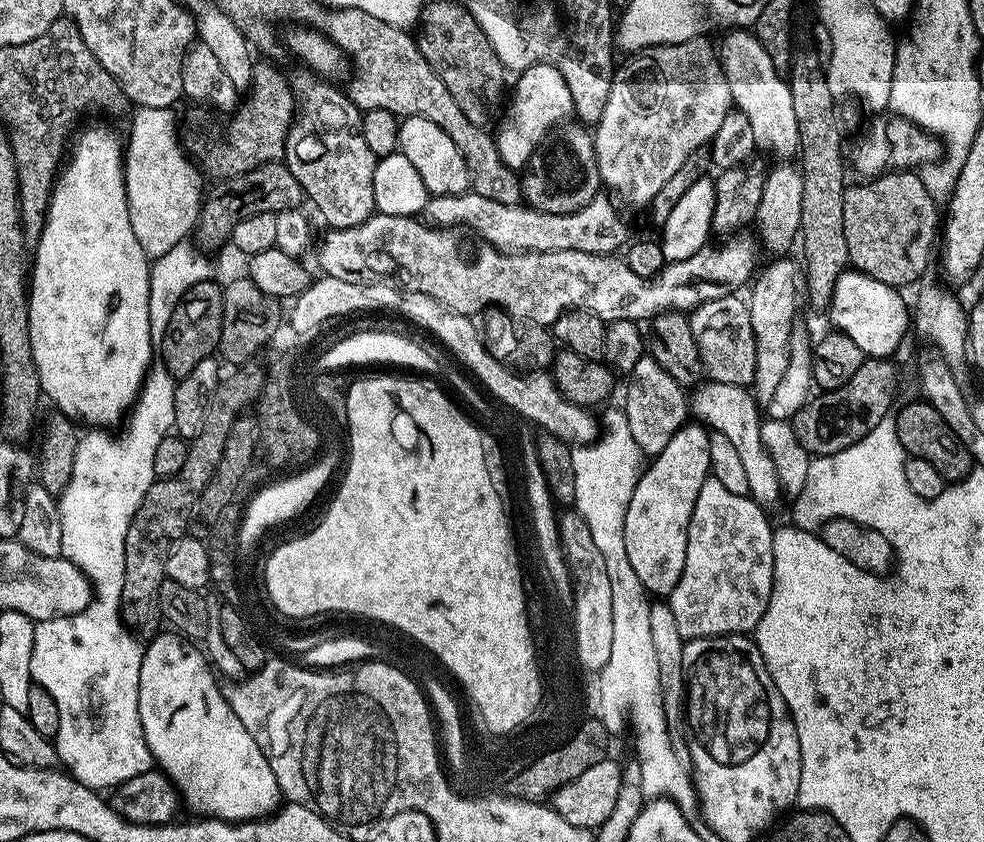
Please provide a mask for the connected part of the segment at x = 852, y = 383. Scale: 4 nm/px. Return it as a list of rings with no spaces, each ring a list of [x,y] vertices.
[[[868,358],[858,372],[841,388],[821,391],[796,411],[790,423],[798,442],[813,457],[833,456],[863,440],[889,415],[888,407],[896,400],[896,368],[888,358]]]

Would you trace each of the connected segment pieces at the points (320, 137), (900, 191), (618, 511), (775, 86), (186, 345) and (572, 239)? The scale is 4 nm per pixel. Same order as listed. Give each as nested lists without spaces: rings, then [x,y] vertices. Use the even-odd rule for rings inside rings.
[[[299,70],[300,72],[291,73],[290,83],[292,91],[295,92],[298,104],[298,119],[293,123],[291,131],[288,132],[288,143],[284,147],[284,160],[288,168],[294,174],[294,178],[298,178],[298,182],[304,188],[304,195],[314,207],[320,211],[320,216],[329,225],[329,229],[338,228],[357,228],[360,224],[366,222],[376,212],[376,203],[374,202],[374,170],[378,157],[372,153],[370,146],[366,146],[366,138],[362,138],[360,131],[362,130],[362,122],[364,121],[361,110],[358,106],[354,106],[354,102],[343,91],[340,92],[335,83],[329,82],[307,70]]]
[[[893,170],[883,176],[873,176],[860,182],[857,188],[849,187],[844,193],[842,222],[846,226],[846,246],[851,267],[865,276],[881,276],[885,284],[895,285],[896,264],[900,264],[900,280],[912,284],[928,268],[932,256],[932,243],[937,243],[942,216],[936,213],[938,201],[926,190],[923,175],[912,170]]]
[[[618,410],[618,412],[606,413],[604,418],[602,416],[602,435],[591,444],[573,447],[572,454],[572,467],[575,476],[572,493],[573,507],[589,524],[590,534],[593,535],[598,550],[602,552],[604,557],[611,557],[611,552],[615,548],[617,551],[618,546],[623,545],[625,516],[635,486],[642,475],[642,465],[640,466],[642,451],[634,440],[634,435],[630,432],[625,413]]]
[[[728,30],[726,32],[728,33],[725,34],[724,41],[721,42],[720,48],[718,47],[718,59],[730,82],[733,105],[742,114],[746,114],[750,126],[754,126],[754,138],[759,149],[765,148],[766,151],[773,152],[777,156],[775,158],[777,161],[791,161],[792,155],[796,156],[801,151],[801,146],[798,117],[794,114],[794,98],[790,96],[787,79],[782,75],[781,69],[774,66],[770,54],[755,34],[748,30]]]
[[[209,278],[189,290],[187,299],[177,306],[169,324],[168,335],[163,337],[164,360],[167,370],[176,378],[187,378],[207,356],[219,349],[224,325],[224,288]]]
[[[469,190],[460,196],[432,196],[424,207],[423,215],[437,228],[455,229],[459,226],[475,234],[484,243],[509,254],[558,250],[616,254],[620,247],[623,249],[629,243],[628,228],[624,225],[619,210],[604,199],[591,200],[577,212],[554,214],[520,204],[503,205]]]

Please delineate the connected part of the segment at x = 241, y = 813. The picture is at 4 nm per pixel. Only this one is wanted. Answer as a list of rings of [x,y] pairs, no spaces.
[[[164,632],[147,641],[138,686],[144,737],[159,771],[176,785],[183,803],[189,804],[196,814],[229,822],[259,821],[275,813],[282,800],[274,770],[270,770],[263,748],[240,721],[222,688],[220,692],[216,685],[218,676],[208,656],[197,648],[172,632]]]

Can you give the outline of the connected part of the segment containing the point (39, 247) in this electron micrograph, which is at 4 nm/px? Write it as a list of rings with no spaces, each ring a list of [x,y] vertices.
[[[88,128],[80,137],[78,136],[75,137],[70,148],[70,155],[53,183],[48,215],[44,218],[44,228],[34,244],[34,263],[30,268],[30,295],[28,298],[28,325],[30,326],[28,336],[32,339],[32,356],[40,375],[40,387],[43,395],[47,399],[49,396],[56,403],[55,407],[68,417],[75,418],[77,421],[85,420],[85,425],[112,426],[110,424],[116,424],[123,416],[125,419],[129,415],[137,396],[145,387],[148,363],[152,360],[154,333],[150,306],[150,257],[144,253],[142,246],[138,246],[138,238],[134,238],[134,230],[130,222],[128,191],[124,181],[126,152],[122,147],[122,140],[120,142],[119,138],[108,128]]]

